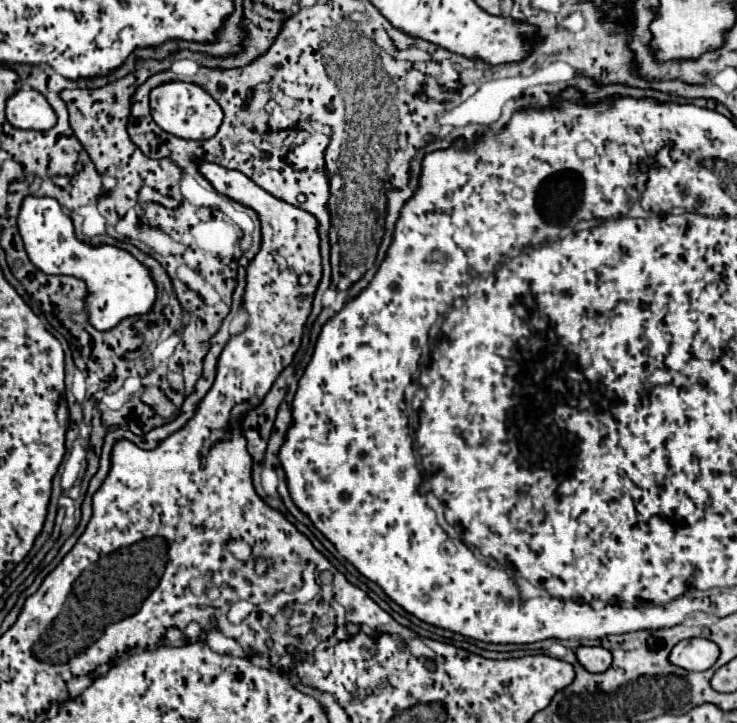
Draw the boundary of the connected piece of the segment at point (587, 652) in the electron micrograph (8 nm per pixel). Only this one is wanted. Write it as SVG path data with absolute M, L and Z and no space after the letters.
M578 647L576 657L580 665L590 673L602 673L612 663L612 655L604 647Z

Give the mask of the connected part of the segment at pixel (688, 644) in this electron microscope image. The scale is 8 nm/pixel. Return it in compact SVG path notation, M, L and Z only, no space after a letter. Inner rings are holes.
M694 637L694 639L680 641L672 649L670 661L688 671L706 671L716 663L718 655L720 655L720 649L714 641L704 637Z

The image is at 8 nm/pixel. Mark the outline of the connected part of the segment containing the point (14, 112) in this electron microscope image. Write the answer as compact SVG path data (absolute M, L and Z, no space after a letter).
M22 87L8 99L6 119L16 129L46 131L56 125L56 113L46 97L30 87Z

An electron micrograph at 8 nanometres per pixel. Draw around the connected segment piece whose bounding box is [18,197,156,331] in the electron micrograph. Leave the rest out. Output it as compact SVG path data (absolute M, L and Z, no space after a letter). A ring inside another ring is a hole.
M26 197L18 215L18 229L30 261L46 275L74 275L86 283L86 315L98 331L114 329L122 319L148 315L156 301L150 269L128 251L114 245L90 245L76 237L70 215L52 197Z

